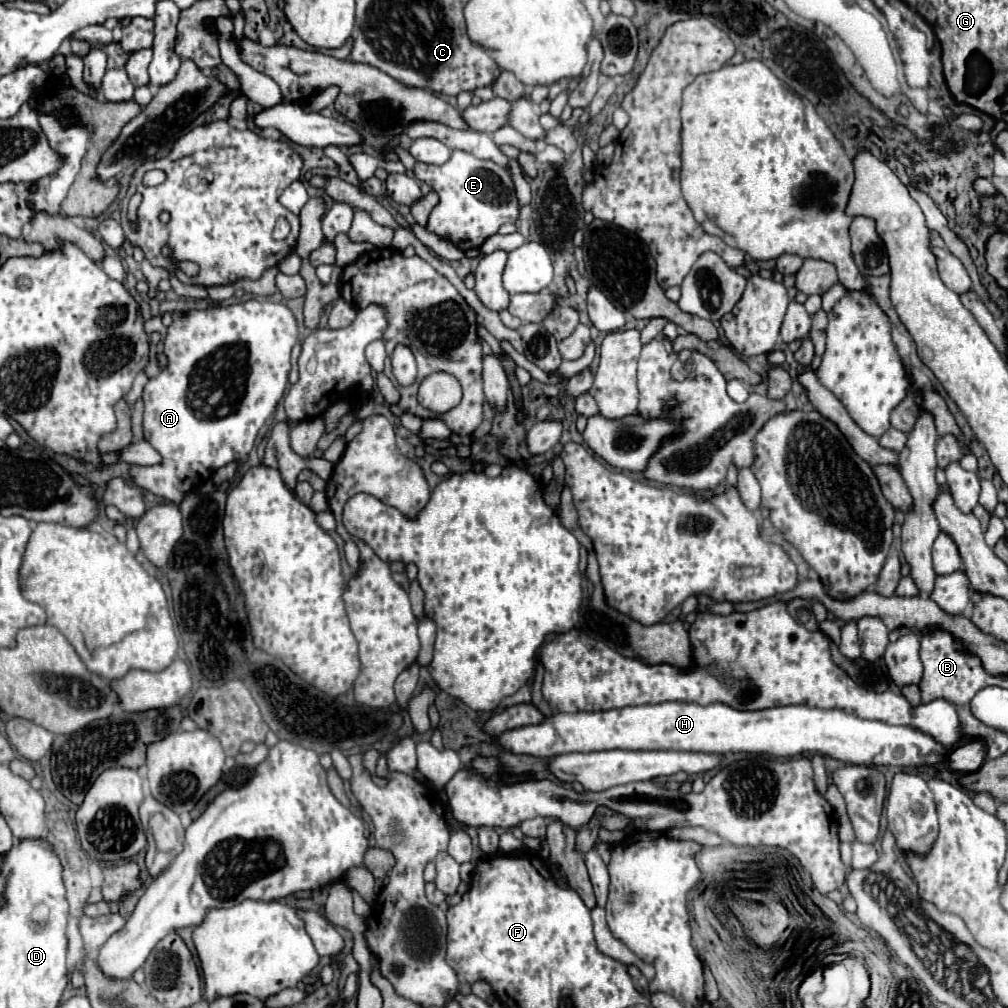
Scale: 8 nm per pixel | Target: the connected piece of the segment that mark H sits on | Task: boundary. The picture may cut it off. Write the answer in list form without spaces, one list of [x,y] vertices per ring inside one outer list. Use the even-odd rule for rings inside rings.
[[[659,703],[659,705],[641,705],[641,707],[625,707],[611,709],[599,713],[553,713],[545,717],[539,725],[525,725],[517,729],[509,729],[501,733],[497,745],[503,751],[511,751],[515,755],[531,755],[531,757],[555,757],[571,751],[601,751],[601,749],[677,749],[677,751],[701,751],[701,753],[771,753],[777,757],[795,757],[801,753],[821,753],[835,757],[843,763],[851,765],[895,765],[895,767],[921,767],[939,763],[945,757],[945,747],[927,733],[913,727],[893,727],[881,721],[867,721],[857,715],[849,715],[841,709],[811,709],[803,705],[787,705],[773,707],[763,711],[737,711],[729,709],[729,705],[713,703],[713,705],[697,705],[697,703]]]

